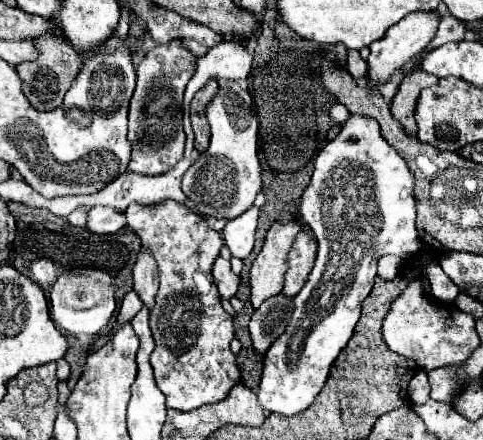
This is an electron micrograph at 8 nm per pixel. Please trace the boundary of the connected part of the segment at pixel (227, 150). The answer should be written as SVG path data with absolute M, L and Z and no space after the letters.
M219 82L219 92L207 106L207 120L211 124L211 142L205 154L201 154L191 168L183 174L183 192L185 196L195 204L195 208L203 216L213 216L213 218L237 218L245 210L249 210L255 202L255 196L263 190L261 182L261 162L257 156L257 132L259 132L259 122L257 114L253 108L251 94L243 90L235 82Z

